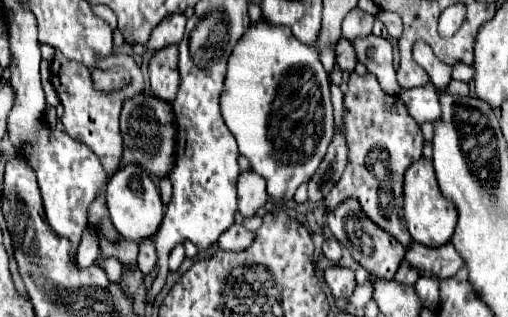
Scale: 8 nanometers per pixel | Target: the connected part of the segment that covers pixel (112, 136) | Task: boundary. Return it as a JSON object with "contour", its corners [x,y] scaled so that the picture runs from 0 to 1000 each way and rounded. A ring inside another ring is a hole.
{"contour":[[[110,158],[110,177],[102,189],[102,208],[98,208],[98,227],[102,227],[102,265],[106,265],[106,284],[126,334],[126,366],[122,366],[122,391],[126,391],[126,416],[169,454],[201,511],[213,562],[236,530],[236,505],[240,505],[240,423],[236,423],[236,353],[240,353],[240,328],[283,290],[283,246],[280,246],[280,221],[272,215],[272,202],[264,196],[264,183],[248,164],[220,164],[217,177],[201,183],[201,196],[189,196],[193,215],[220,215],[220,208],[244,208],[256,221],[260,233],[260,265],[236,290],[224,290],[224,297],[205,297],[205,290],[193,290],[185,271],[181,271],[181,240],[177,240],[177,215],[173,208],[161,208],[157,196],[146,196],[146,189],[134,189],[126,183],[126,170],[118,158]]]}

